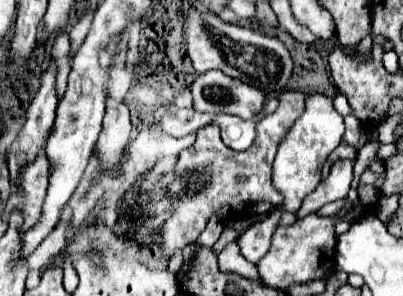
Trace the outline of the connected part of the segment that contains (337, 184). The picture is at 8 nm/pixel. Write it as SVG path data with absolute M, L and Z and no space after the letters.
M338 160L334 162L330 174L326 180L318 184L318 188L302 202L302 208L296 212L296 218L304 218L316 210L320 210L324 204L346 198L352 182L352 160Z

